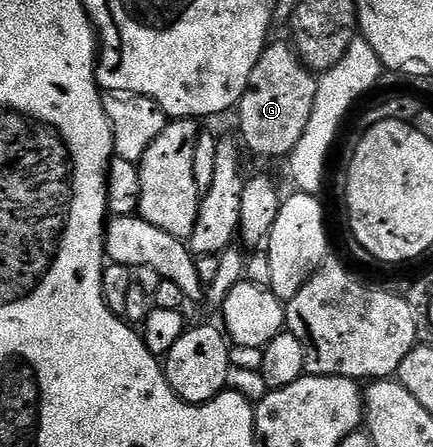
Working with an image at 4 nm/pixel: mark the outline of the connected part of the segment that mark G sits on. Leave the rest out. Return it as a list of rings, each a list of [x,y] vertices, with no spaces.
[[[272,41],[263,51],[261,60],[257,60],[257,68],[253,68],[253,76],[249,76],[249,84],[237,107],[239,130],[243,133],[242,145],[246,149],[248,146],[253,153],[260,154],[263,158],[286,159],[293,152],[302,133],[305,132],[306,125],[312,115],[318,84],[318,77],[302,62],[293,45],[287,42],[285,44]]]

